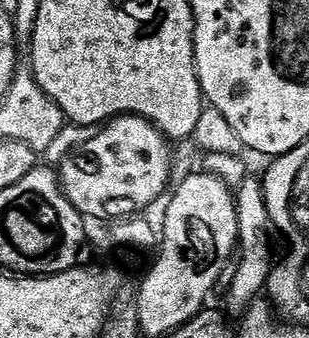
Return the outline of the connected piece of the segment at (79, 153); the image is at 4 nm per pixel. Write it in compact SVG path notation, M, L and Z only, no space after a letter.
M122 115L101 126L89 143L84 143L64 158L64 162L58 167L60 188L64 190L64 196L74 205L74 209L78 209L89 220L123 221L144 213L164 190L169 190L173 160L174 151L169 140L165 139L155 125L141 119L139 115Z

